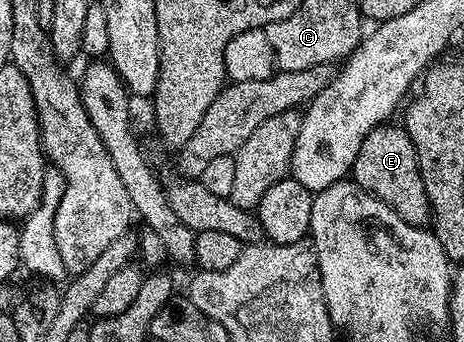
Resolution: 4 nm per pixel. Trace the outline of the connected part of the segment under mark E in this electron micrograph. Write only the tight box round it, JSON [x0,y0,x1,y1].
[351,126,431,227]

